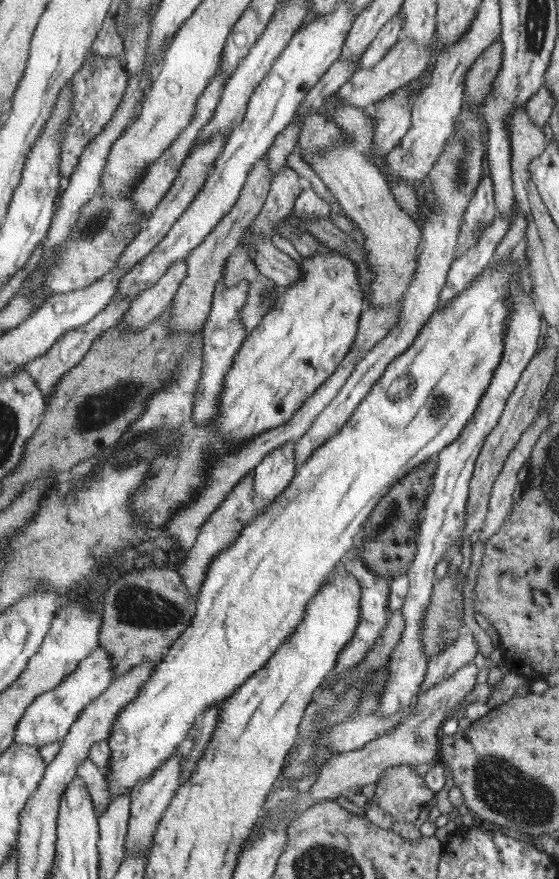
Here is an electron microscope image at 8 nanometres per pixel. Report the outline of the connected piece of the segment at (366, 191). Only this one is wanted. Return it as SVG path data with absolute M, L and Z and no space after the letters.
M311 110L309 114L302 117L297 135L297 151L303 161L314 169L320 180L326 184L330 192L334 194L340 207L344 209L347 217L350 217L355 227L360 228L364 234L364 250L366 250L366 262L368 262L368 272L365 276L370 279L370 305L382 306L382 304L394 304L403 298L406 290L414 280L415 272L418 267L418 244L422 241L422 228L408 217L406 212L399 208L398 202L390 189L384 174L376 168L362 150L358 149L353 143L341 138L341 130L337 124L326 119L326 115L320 110Z

